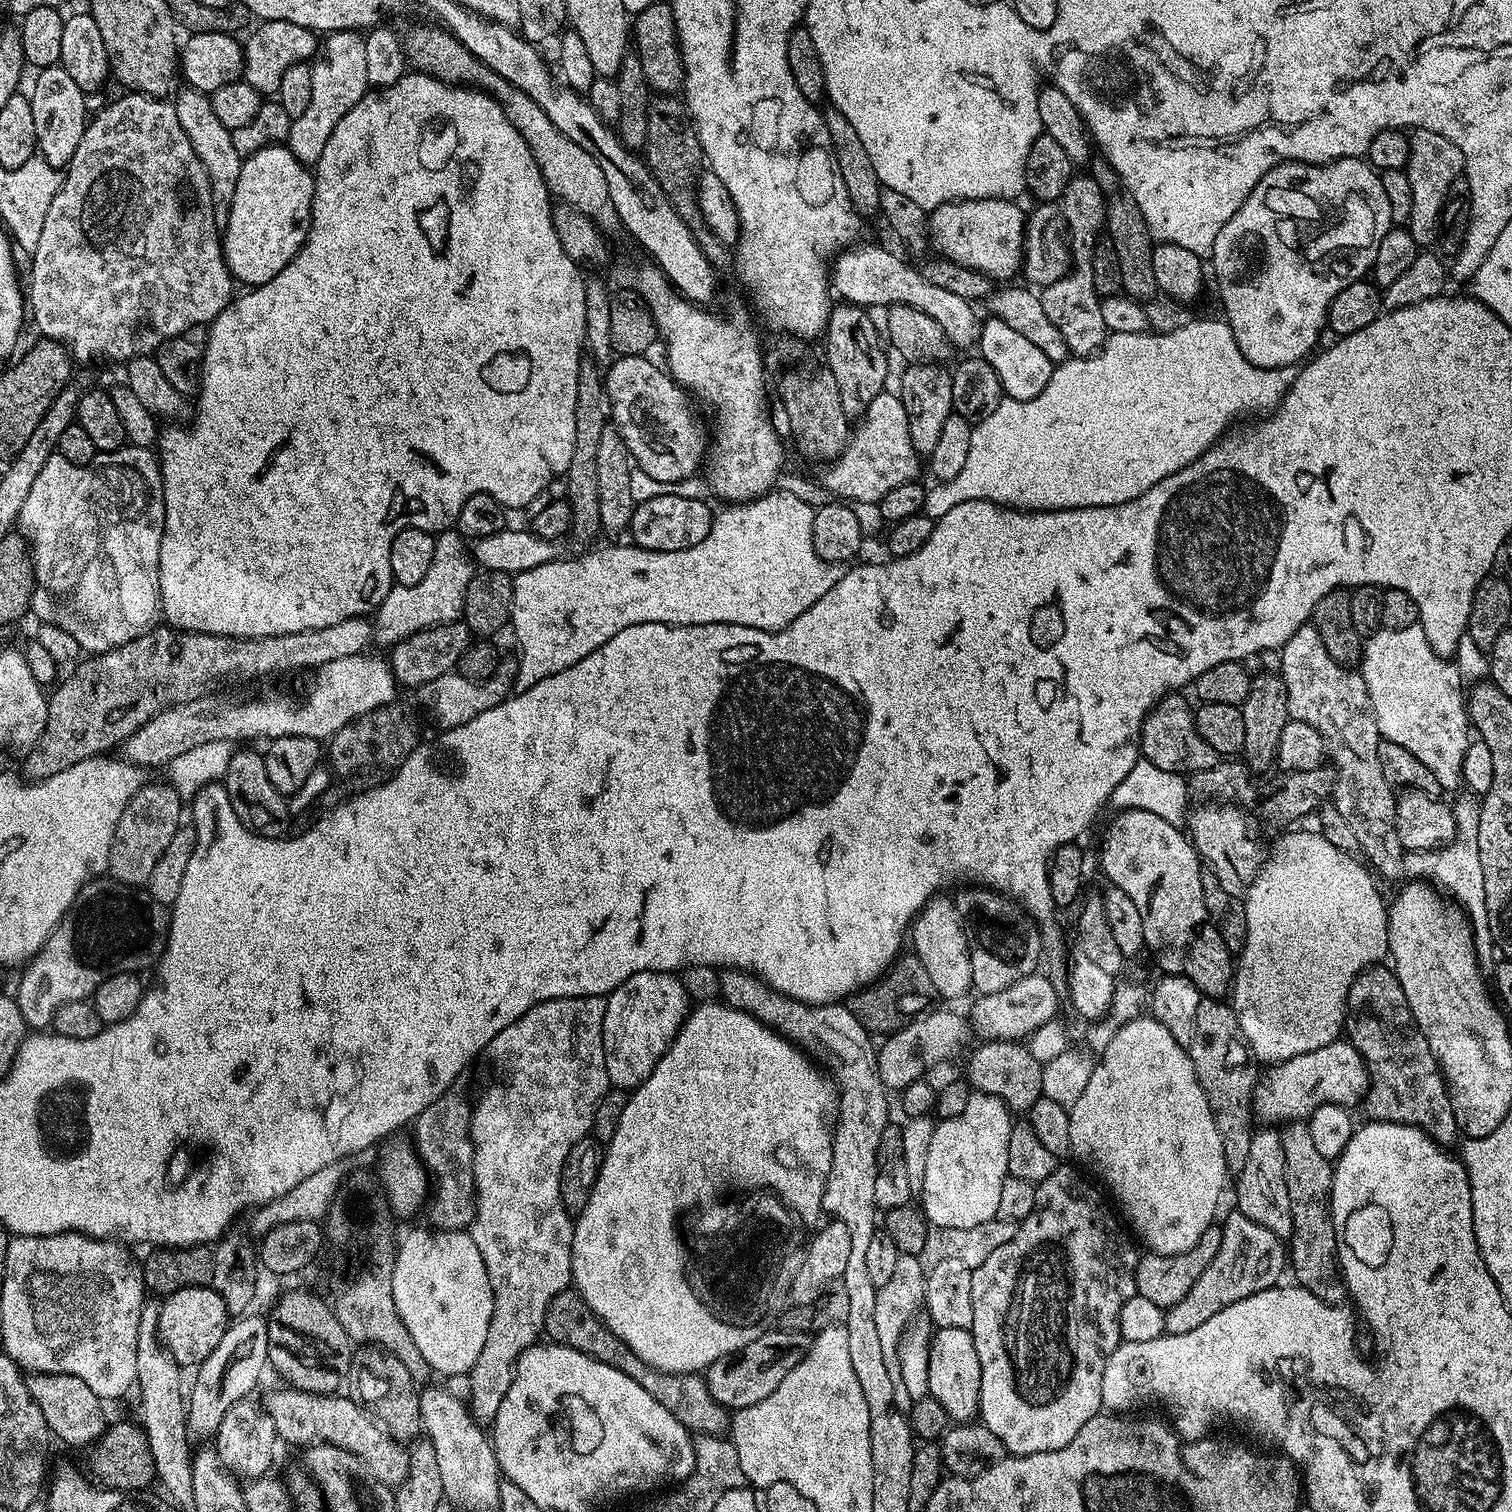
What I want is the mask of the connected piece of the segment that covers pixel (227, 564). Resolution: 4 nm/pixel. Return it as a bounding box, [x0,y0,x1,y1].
[158,71,586,636]

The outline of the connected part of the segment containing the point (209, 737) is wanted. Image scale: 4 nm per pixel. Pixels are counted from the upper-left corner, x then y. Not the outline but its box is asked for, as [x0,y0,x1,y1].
[123,655,398,770]

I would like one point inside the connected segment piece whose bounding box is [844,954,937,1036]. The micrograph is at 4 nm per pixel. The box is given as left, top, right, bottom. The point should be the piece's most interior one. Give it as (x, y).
(905, 991)

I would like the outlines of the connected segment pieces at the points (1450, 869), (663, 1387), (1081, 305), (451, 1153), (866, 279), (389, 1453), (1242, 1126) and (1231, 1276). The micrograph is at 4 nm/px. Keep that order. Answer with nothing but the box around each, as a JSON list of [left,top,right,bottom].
[[1402,796,1498,976],[544,1292,729,1436],[1039,174,1109,358],[414,1082,476,1230],[830,243,982,349],[262,1386,410,1489],[1186,998,1258,1174],[1164,1210,1286,1336]]

